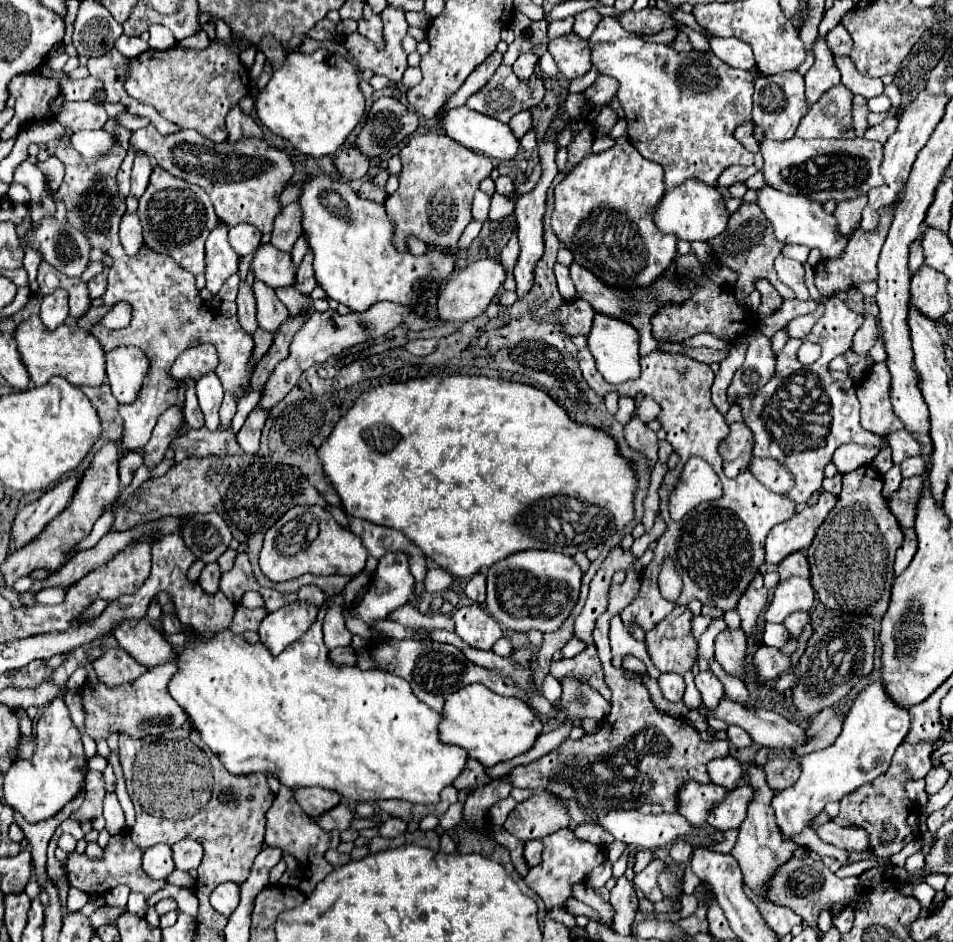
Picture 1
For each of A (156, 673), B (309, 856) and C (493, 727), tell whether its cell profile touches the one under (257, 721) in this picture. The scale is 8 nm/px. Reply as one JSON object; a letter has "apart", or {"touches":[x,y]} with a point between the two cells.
{"A":{"touches":[173,697]},"B":{"touches":[287,787]},"C":{"touches":[449,743]}}

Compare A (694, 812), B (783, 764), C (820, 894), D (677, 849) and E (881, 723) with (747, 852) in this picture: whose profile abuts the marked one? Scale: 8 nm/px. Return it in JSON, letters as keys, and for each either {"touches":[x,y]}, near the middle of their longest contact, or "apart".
{"A":"apart","B":{"touches":[767,780]},"C":{"touches":[772,873]},"D":"apart","E":{"touches":[775,817]}}

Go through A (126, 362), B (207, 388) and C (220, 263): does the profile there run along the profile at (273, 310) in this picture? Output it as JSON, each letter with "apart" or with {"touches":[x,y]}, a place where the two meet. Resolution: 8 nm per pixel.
{"A":"apart","B":"apart","C":"apart"}

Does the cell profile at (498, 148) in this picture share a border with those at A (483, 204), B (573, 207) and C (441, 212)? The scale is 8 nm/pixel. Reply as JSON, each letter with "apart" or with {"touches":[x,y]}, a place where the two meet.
{"A":"apart","B":"apart","C":{"touches":[469,148]}}

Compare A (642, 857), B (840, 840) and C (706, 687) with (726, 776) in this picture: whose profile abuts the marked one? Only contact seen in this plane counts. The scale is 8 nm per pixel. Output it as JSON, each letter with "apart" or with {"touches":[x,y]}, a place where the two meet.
{"A":"apart","B":"apart","C":"apart"}

